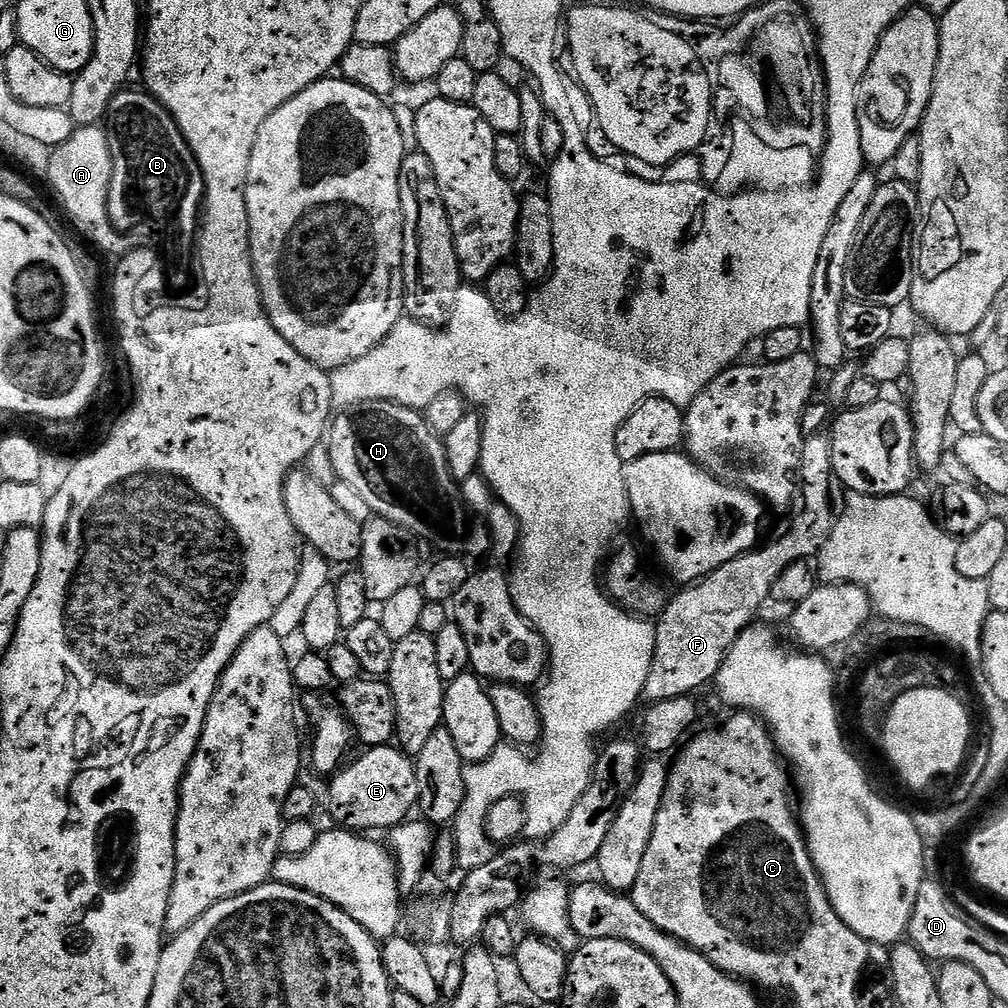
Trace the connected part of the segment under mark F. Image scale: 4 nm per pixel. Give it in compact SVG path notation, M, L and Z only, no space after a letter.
M812 434L804 441L802 458L798 480L802 488L802 500L804 496L804 509L792 520L792 525L785 530L784 536L777 538L773 544L765 543L751 552L742 554L726 566L718 566L709 576L697 580L679 589L680 593L669 599L666 610L660 613L655 621L656 649L654 650L654 662L650 666L650 674L646 674L646 686L643 699L648 704L657 704L663 700L673 700L679 696L692 696L704 683L715 681L718 670L724 665L724 659L728 651L734 646L734 642L745 630L752 627L760 607L769 603L772 595L772 587L781 578L782 572L794 562L799 560L812 560L822 546L834 534L834 526L838 522L840 513L844 511L846 489L841 484L838 474L834 470L834 454L832 453L832 437L828 434Z

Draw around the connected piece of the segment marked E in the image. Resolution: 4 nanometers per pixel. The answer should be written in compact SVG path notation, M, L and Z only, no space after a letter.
M396 746L364 750L353 764L345 763L327 784L333 825L357 834L371 833L371 828L398 827L413 815L420 798L415 763Z

